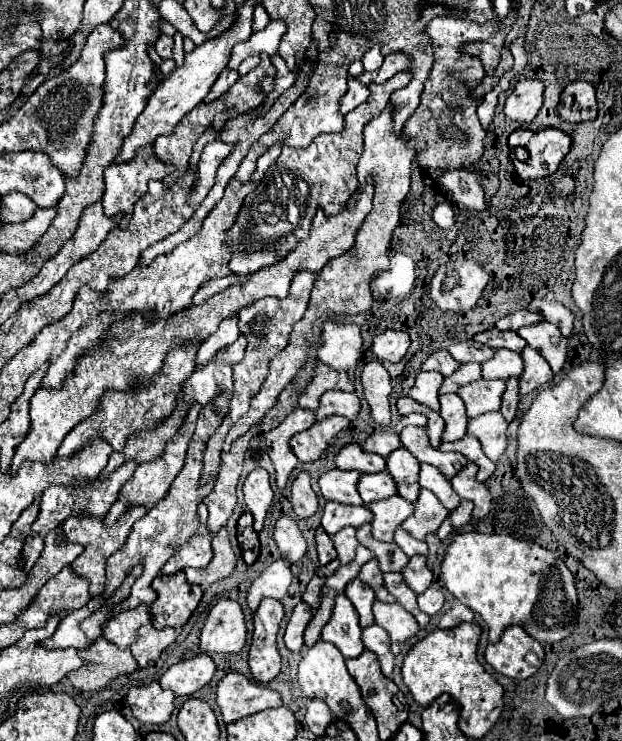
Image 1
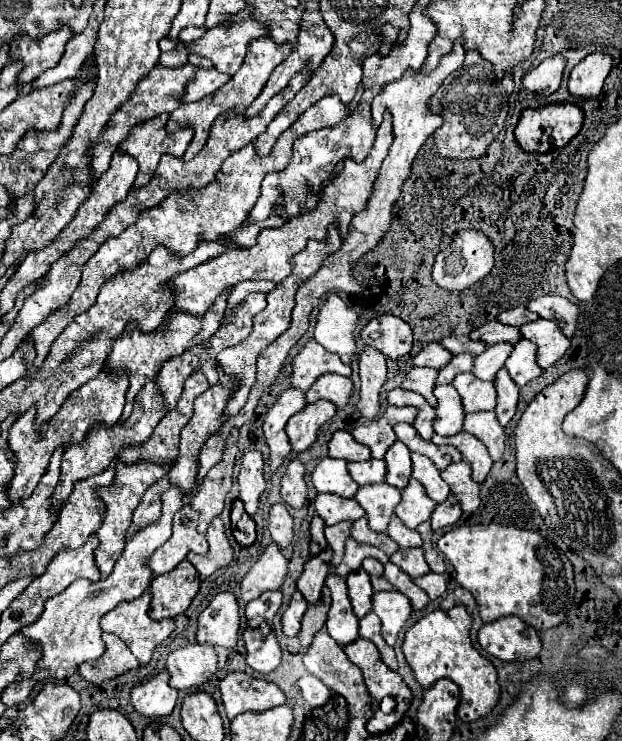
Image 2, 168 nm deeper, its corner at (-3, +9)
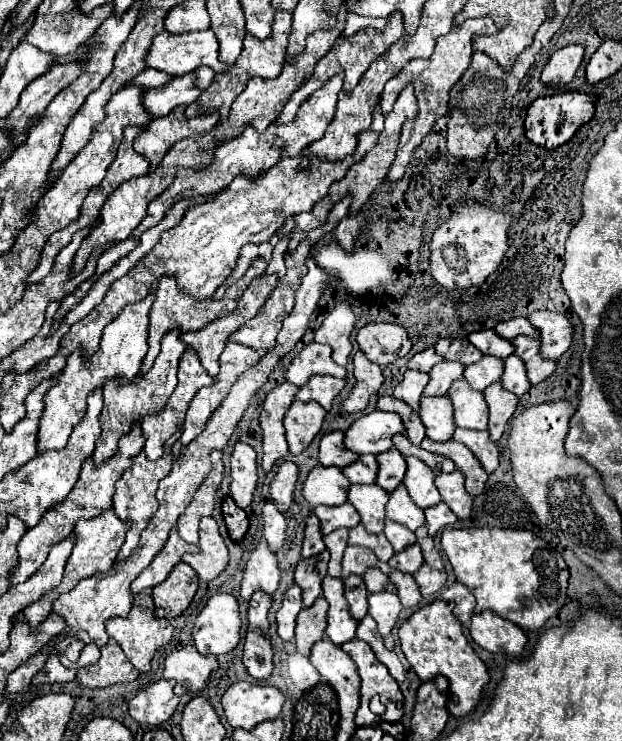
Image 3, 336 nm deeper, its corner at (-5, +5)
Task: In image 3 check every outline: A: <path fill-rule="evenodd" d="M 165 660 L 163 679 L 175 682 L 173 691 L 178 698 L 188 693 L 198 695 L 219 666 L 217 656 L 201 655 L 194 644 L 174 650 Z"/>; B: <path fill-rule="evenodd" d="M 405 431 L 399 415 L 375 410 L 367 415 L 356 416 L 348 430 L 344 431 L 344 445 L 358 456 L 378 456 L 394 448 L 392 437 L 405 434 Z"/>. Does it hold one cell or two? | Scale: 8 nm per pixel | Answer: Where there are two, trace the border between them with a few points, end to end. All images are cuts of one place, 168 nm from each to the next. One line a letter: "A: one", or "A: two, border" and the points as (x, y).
A: one
B: one

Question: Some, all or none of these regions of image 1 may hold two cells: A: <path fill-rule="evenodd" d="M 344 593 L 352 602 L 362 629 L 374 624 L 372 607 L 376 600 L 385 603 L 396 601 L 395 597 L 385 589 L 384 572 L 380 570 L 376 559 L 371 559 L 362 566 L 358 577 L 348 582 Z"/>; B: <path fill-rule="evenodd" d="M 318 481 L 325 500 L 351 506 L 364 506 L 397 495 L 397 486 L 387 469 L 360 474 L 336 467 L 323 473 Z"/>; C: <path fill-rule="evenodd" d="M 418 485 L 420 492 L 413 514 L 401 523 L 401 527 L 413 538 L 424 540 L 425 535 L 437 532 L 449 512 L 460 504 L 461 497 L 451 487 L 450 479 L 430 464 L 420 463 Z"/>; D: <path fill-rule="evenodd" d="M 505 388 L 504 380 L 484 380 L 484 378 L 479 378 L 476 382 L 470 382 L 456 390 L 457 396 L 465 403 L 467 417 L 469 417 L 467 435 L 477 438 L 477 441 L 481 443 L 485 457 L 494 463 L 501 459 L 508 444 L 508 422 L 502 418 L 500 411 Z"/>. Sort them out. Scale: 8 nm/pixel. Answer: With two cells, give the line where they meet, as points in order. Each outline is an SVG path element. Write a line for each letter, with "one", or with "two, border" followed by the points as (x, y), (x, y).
A: two, border (357, 577), (372, 590), (376, 599)
B: two, border (360, 474), (356, 481), (356, 491), (364, 504)
C: two, border (420, 489), (428, 489), (444, 507), (450, 510)
D: two, border (499, 411), (488, 411), (469, 419)

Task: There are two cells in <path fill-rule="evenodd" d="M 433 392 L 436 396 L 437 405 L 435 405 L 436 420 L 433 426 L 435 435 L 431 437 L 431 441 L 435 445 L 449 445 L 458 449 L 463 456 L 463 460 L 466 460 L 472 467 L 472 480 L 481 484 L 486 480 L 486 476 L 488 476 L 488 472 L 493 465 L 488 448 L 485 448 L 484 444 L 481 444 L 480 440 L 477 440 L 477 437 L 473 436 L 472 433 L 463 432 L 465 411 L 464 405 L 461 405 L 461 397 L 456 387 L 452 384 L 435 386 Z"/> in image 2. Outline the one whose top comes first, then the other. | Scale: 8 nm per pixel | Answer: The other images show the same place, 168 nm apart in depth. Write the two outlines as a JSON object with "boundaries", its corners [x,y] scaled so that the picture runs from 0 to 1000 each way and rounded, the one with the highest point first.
{"boundaries":[[[[727,518],[699,521],[696,529],[703,540],[699,586],[725,588],[744,583],[748,555],[733,522]]],[[[741,583],[725,588],[699,586],[693,590],[693,595],[699,601],[722,601],[736,606],[744,621],[749,621],[759,630],[759,648],[768,653],[781,648],[793,621],[786,615],[785,605],[780,605],[778,599],[773,599],[772,594],[767,594],[767,590],[759,584]]]]}

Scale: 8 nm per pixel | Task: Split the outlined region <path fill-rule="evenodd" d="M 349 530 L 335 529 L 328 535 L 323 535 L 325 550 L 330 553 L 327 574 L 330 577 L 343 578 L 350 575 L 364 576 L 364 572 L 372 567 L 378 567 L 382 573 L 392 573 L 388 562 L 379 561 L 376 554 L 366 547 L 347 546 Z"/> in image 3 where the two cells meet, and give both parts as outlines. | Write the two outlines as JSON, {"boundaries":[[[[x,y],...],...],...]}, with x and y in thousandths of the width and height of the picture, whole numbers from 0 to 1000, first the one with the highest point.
{"boundaries":[[[[556,713],[539,714],[527,722],[519,722],[523,742],[531,746],[526,762],[526,775],[531,779],[548,780],[548,758],[553,742],[558,741],[561,715]]],[[[558,737],[548,758],[548,780],[556,781],[563,776],[585,777],[585,772],[598,765],[608,765],[621,776],[632,769],[624,758],[609,757],[598,742],[582,737]]]]}

